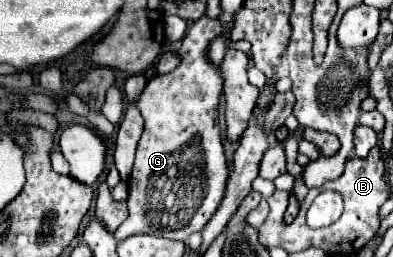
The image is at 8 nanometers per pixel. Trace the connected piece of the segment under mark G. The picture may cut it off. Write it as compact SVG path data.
M202 16L194 22L176 52L180 56L178 68L172 74L152 78L138 98L144 132L128 180L130 216L114 232L118 240L134 232L188 240L192 232L200 232L208 224L224 198L230 170L218 126L222 72L208 58L208 46L220 32L218 18Z

